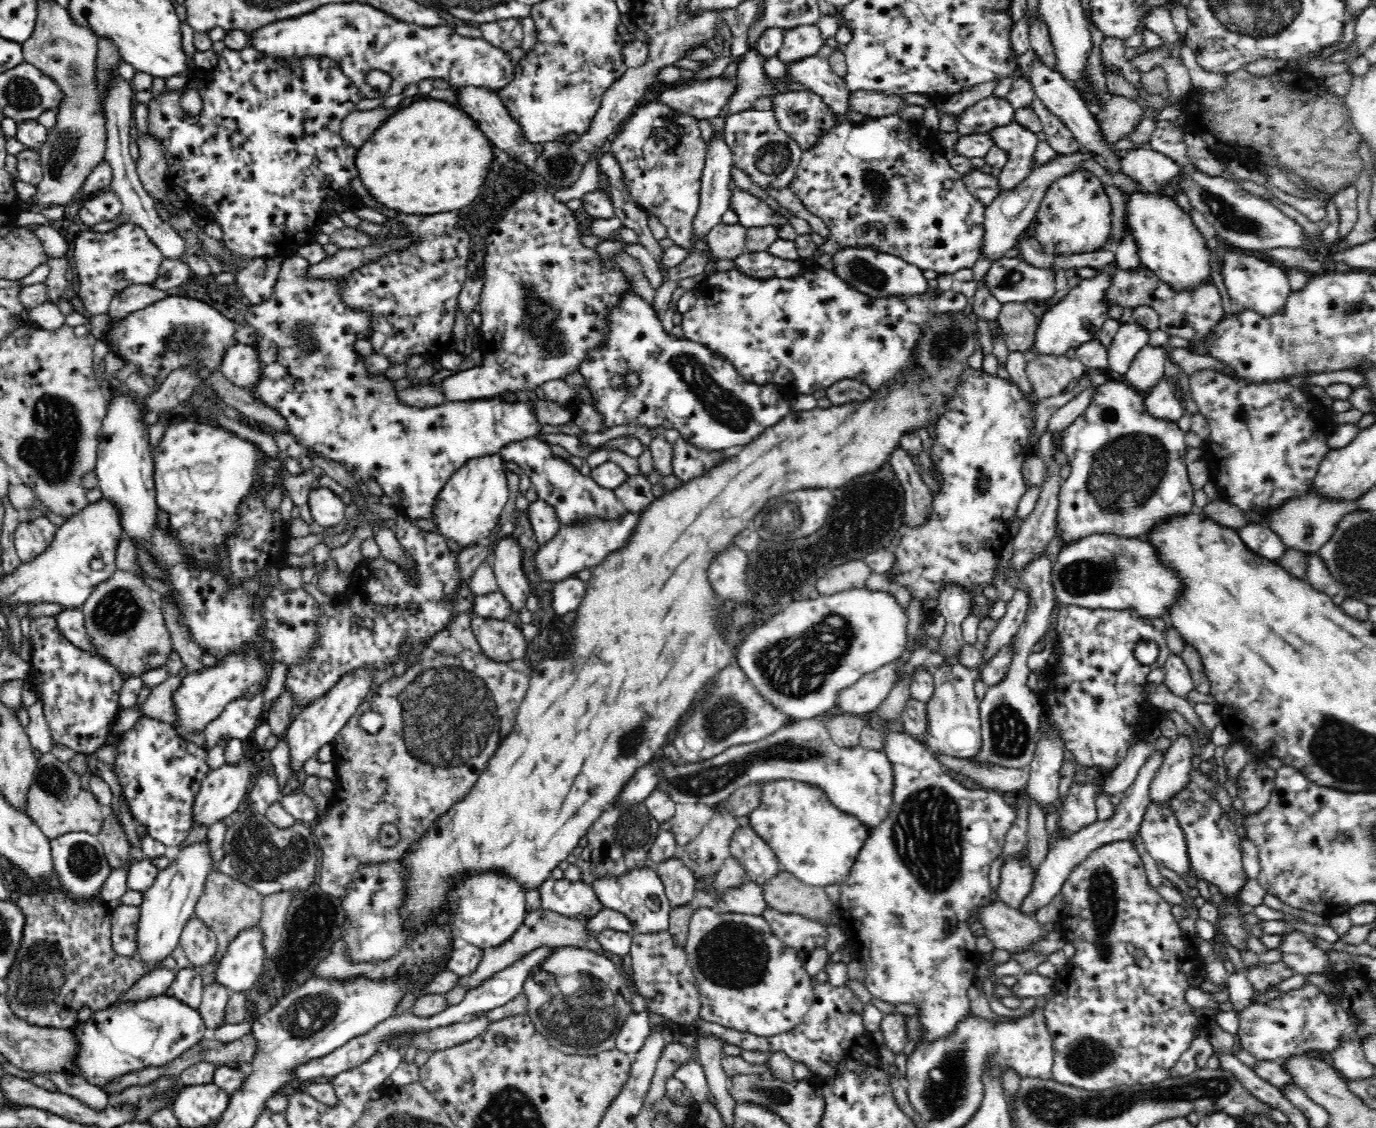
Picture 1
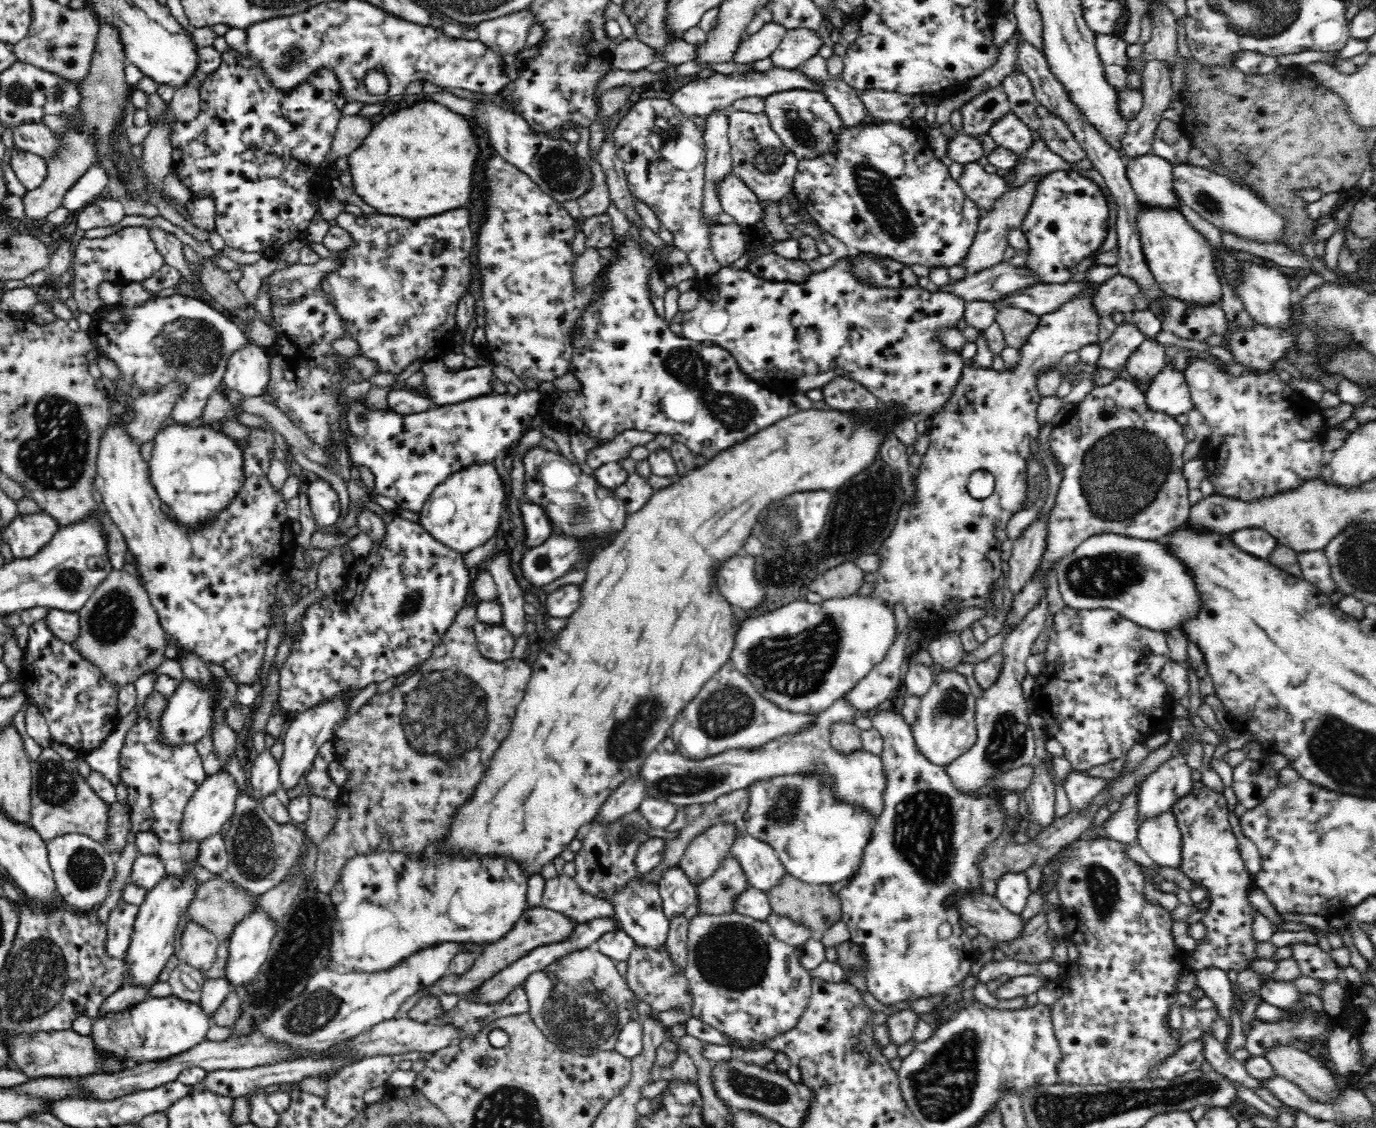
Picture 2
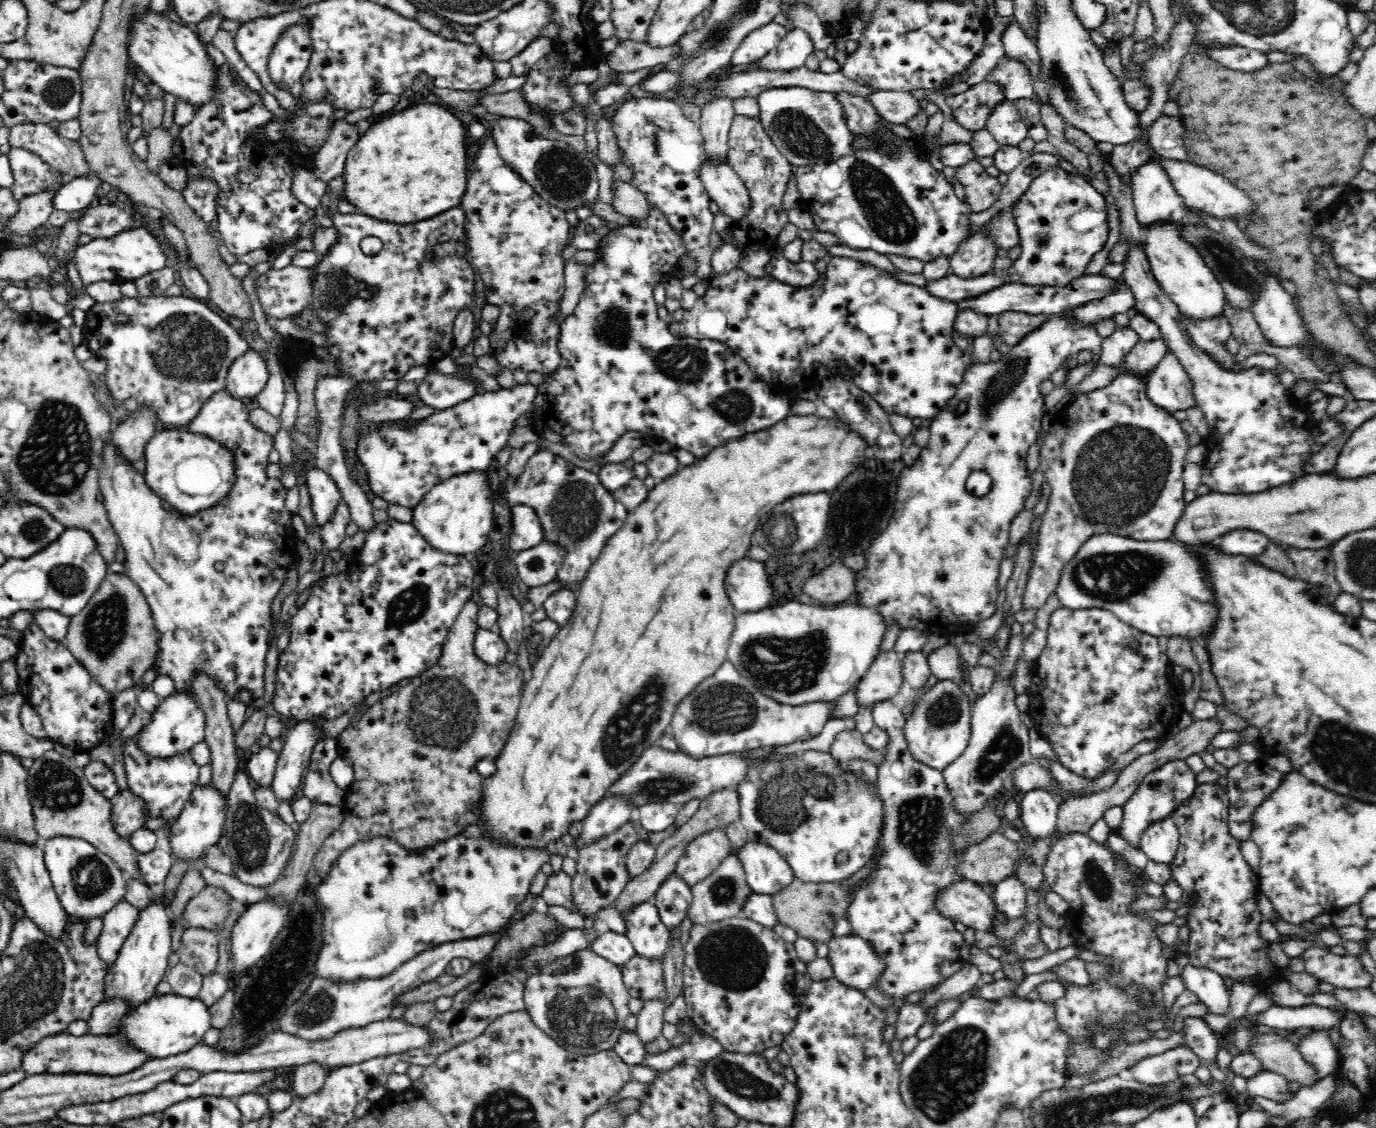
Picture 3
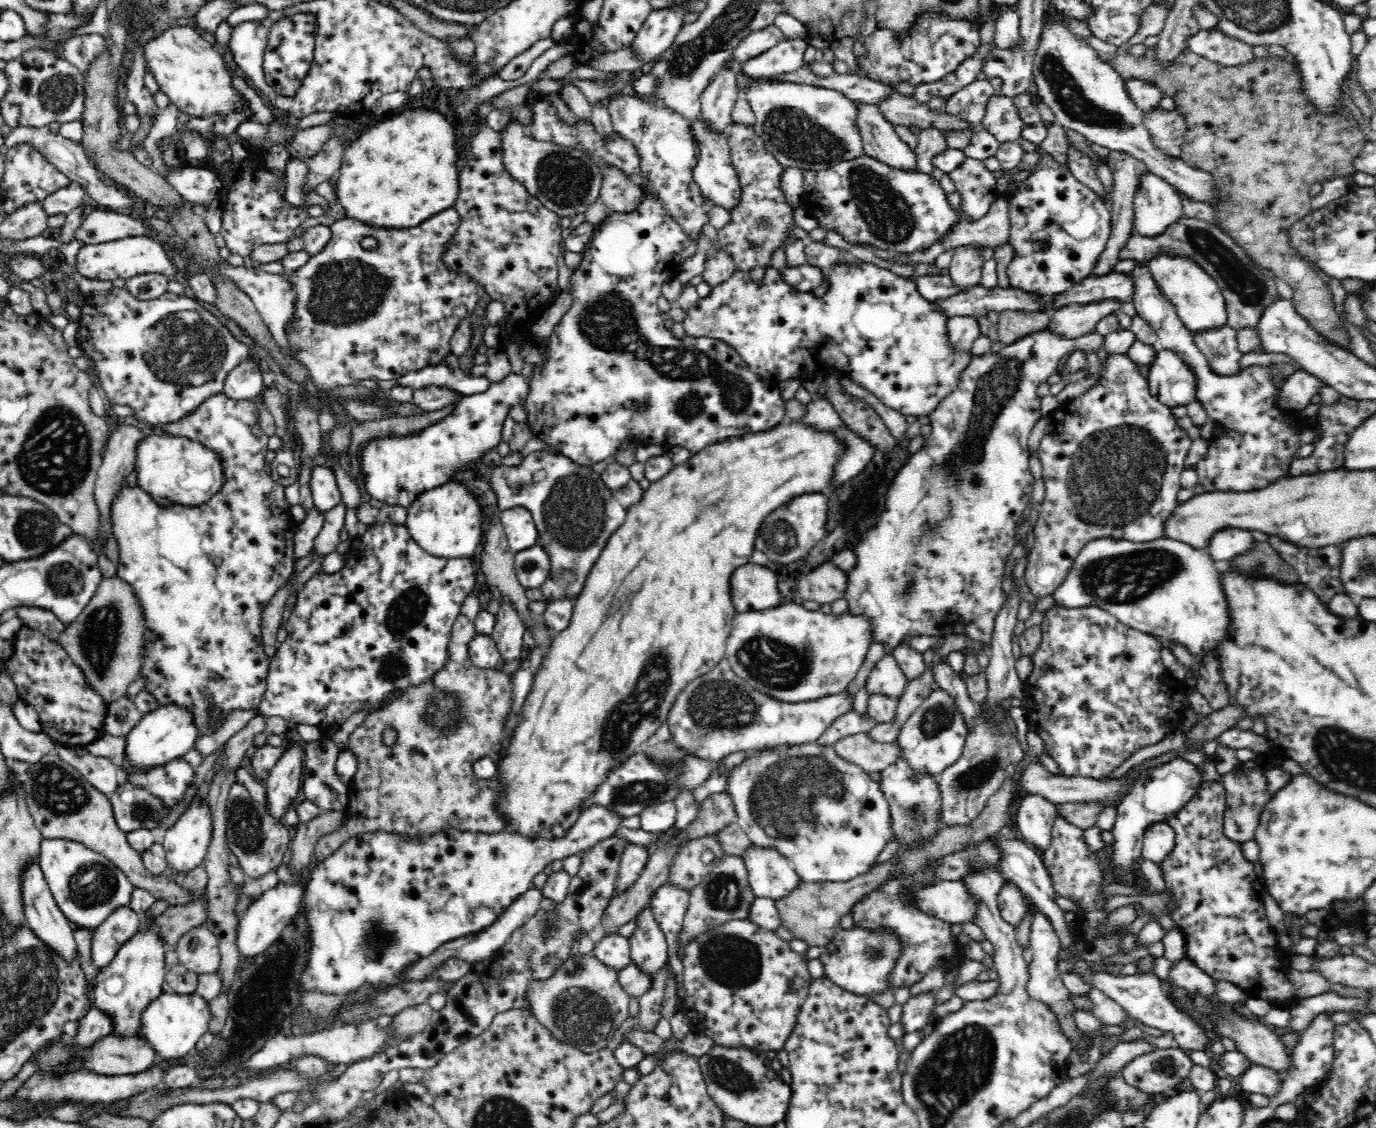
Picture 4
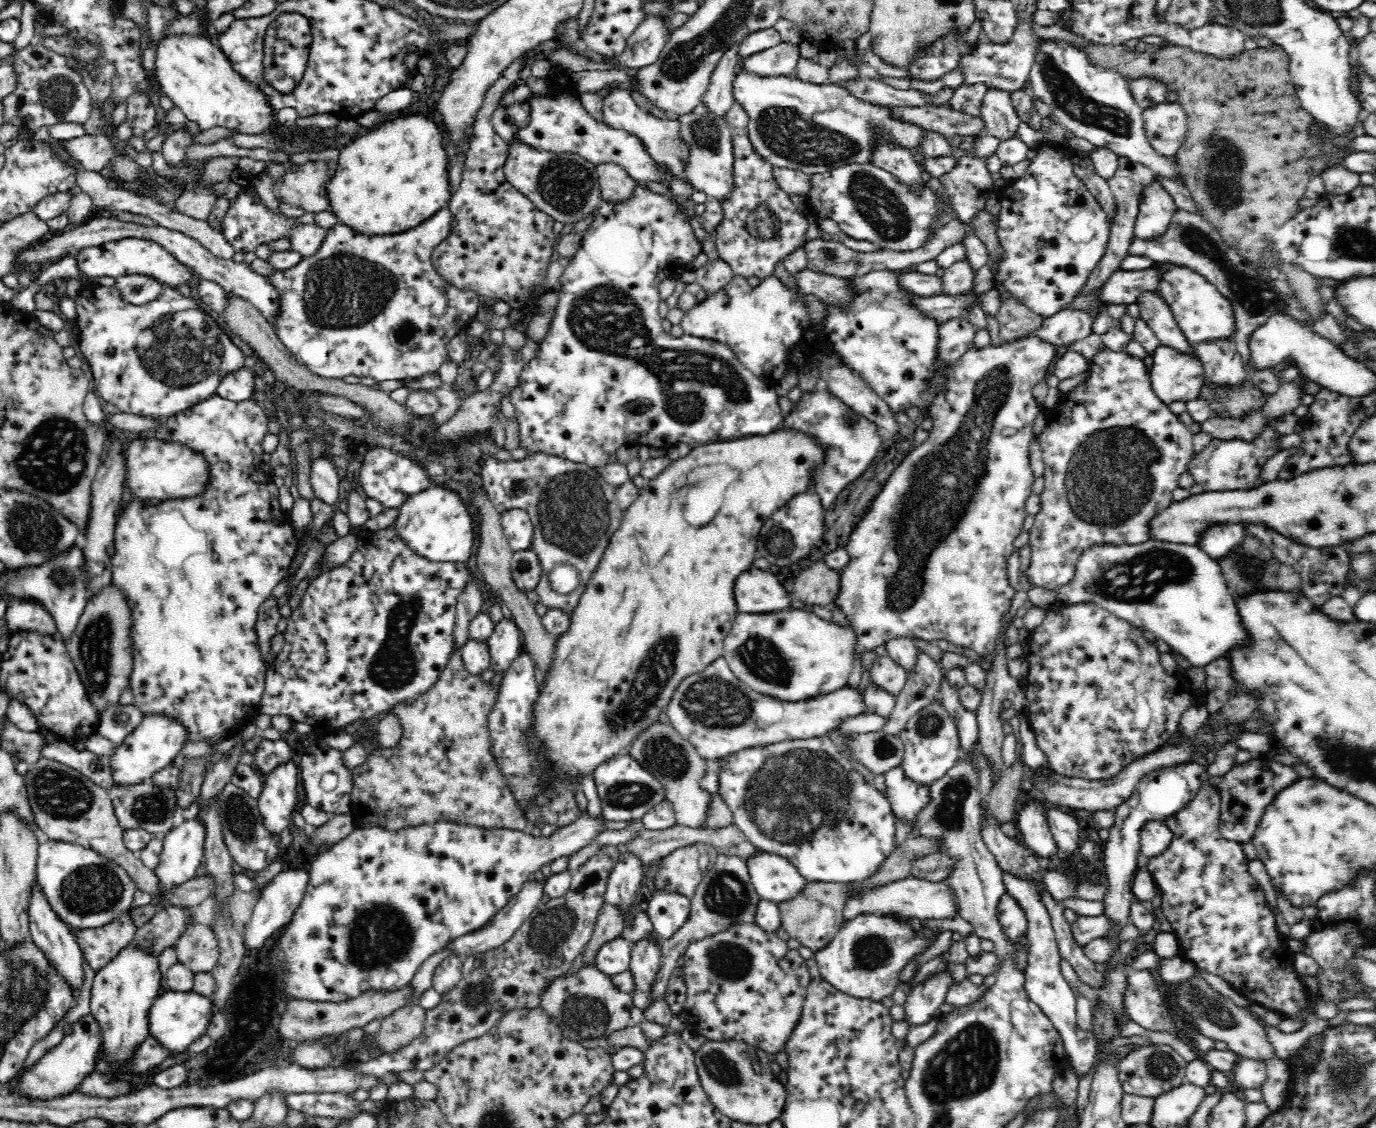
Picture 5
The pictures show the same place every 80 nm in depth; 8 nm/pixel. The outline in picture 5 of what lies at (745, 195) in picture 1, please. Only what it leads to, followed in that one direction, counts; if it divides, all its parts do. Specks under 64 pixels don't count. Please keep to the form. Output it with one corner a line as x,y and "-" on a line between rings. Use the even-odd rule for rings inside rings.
701,102
692,112
676,116
676,121
681,124
680,134
686,148
688,159
684,160
684,178
692,181
692,186
700,192
705,192
708,197
725,200
732,191
733,178
733,137
734,129
729,126
725,116
714,114

